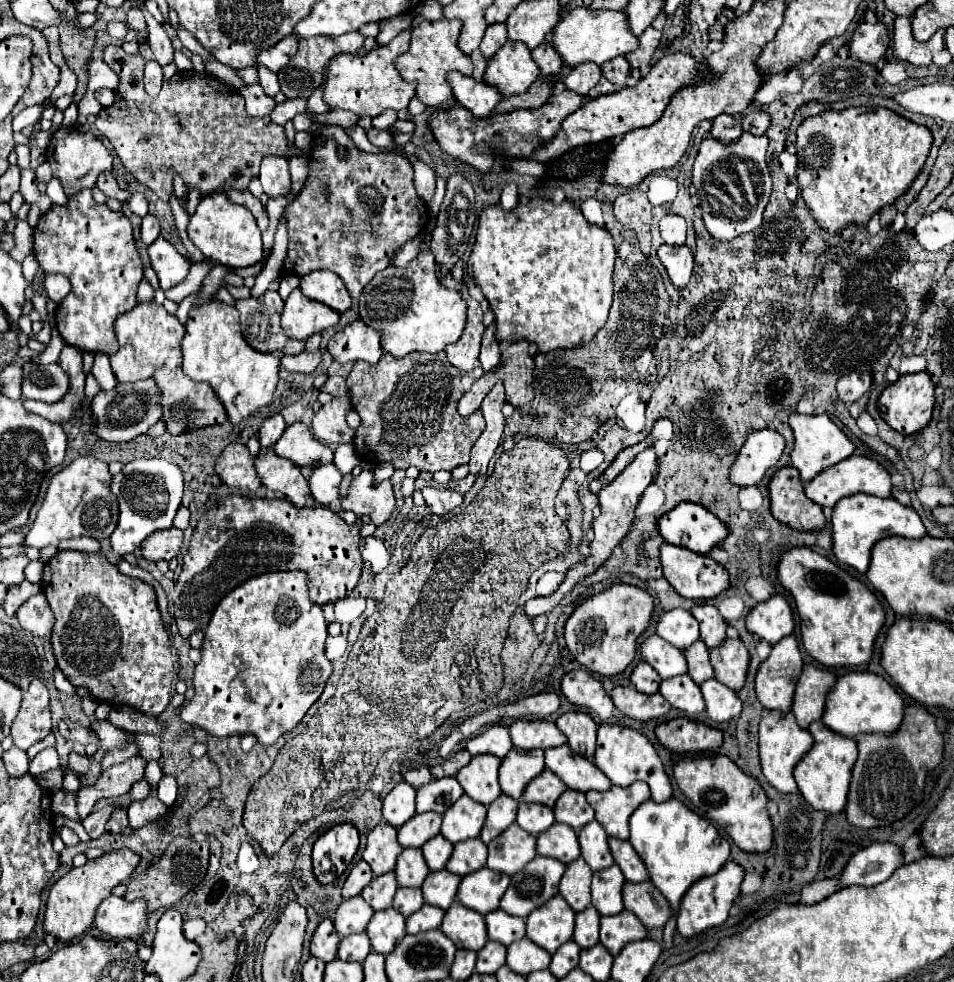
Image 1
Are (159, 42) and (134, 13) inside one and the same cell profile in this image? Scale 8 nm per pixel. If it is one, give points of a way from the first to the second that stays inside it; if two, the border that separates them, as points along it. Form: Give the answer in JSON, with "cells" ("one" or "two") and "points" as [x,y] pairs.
{"cells":"two","points":[[144,11],[147,24],[146,40]]}

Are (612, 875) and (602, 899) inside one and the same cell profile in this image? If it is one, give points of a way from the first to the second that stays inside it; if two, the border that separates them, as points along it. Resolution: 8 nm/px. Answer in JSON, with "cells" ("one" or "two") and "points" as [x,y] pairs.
{"cells":"one","points":[[614,885],[605,903]]}

